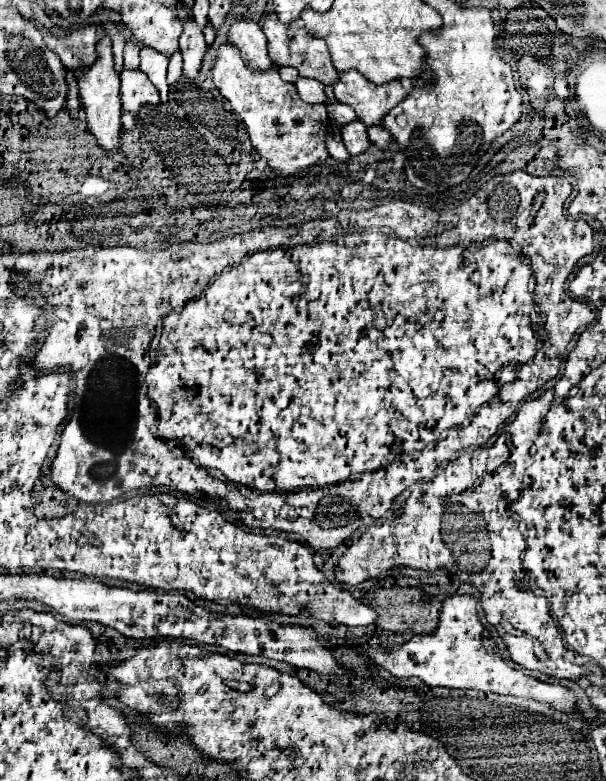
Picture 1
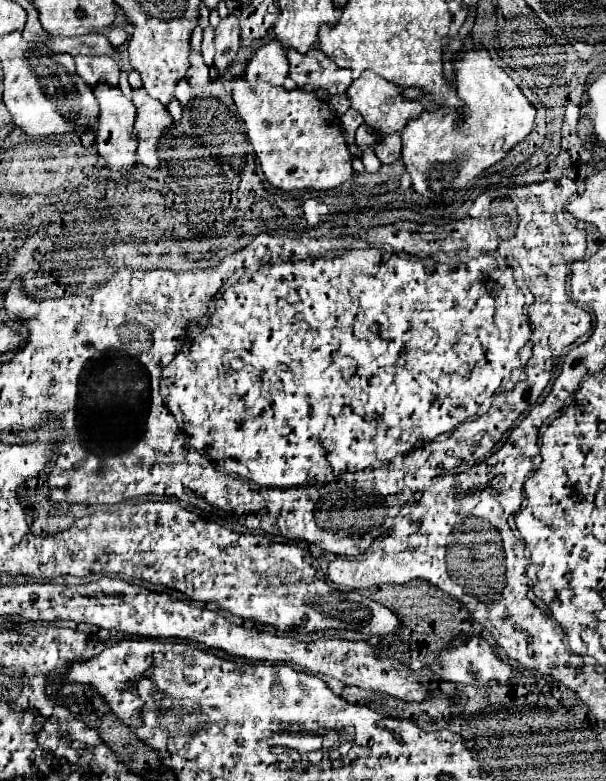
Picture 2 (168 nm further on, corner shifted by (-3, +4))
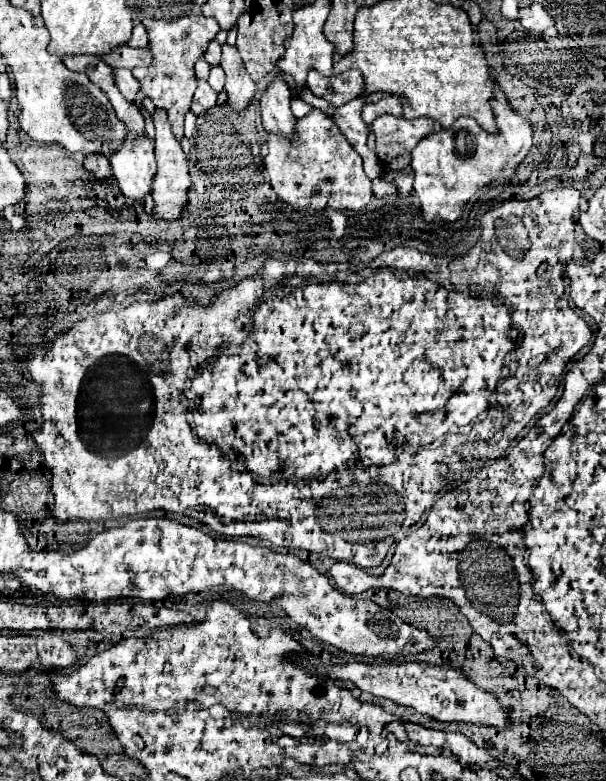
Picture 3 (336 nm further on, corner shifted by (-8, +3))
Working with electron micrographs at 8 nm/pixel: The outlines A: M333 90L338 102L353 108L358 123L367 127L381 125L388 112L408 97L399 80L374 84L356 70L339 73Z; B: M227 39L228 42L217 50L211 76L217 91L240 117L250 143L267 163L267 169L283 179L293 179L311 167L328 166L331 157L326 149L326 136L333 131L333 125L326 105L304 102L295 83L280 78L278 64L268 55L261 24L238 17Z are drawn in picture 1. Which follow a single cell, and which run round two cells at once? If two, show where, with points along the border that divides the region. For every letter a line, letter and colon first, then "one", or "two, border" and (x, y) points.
A: one
B: two, border (228, 42), (234, 46), (239, 52), (240, 58), (251, 69), (278, 71)

